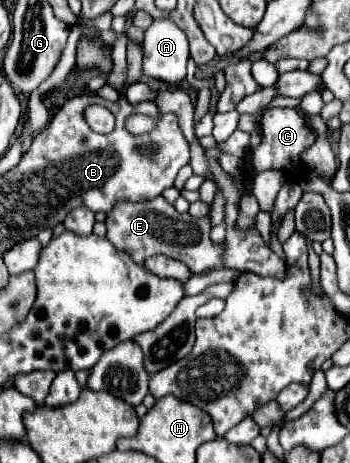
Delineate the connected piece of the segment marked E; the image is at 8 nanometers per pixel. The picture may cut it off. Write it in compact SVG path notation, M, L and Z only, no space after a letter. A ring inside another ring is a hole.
M157 196L147 202L119 202L105 220L107 240L117 248L127 252L137 264L143 264L153 254L165 254L169 258L177 258L185 262L195 274L203 274L207 270L219 268L223 262L223 246L211 240L211 214L199 220L191 218L191 214L179 214L163 196Z

